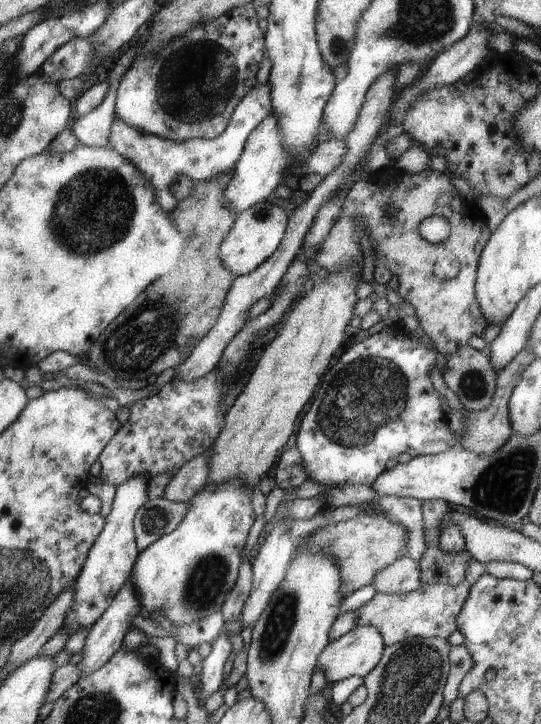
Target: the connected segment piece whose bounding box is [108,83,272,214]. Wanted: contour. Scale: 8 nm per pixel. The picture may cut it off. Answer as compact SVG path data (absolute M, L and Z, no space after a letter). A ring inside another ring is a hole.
M268 83L262 85L257 84L243 98L243 102L239 103L231 116L226 130L222 135L215 139L192 139L184 142L172 142L164 140L160 136L152 136L152 134L144 134L138 128L132 128L126 122L122 122L120 118L114 117L112 124L112 134L108 138L110 147L120 156L124 156L126 160L131 160L136 168L144 174L144 178L156 189L156 202L160 204L165 213L171 214L177 207L178 202L172 194L172 184L180 178L180 176L188 176L196 183L207 183L208 180L232 172L236 161L240 158L244 145L250 133L264 120L268 118L268 114L272 112L272 101L270 98L270 86Z

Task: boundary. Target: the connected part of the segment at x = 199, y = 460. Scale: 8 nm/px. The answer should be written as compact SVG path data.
M208 448L204 454L196 456L184 464L176 474L171 475L163 497L172 502L187 503L192 496L196 496L208 483L210 454L212 451Z

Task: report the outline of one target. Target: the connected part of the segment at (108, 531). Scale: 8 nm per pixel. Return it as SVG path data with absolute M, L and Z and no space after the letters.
M134 476L132 480L117 486L117 491L112 503L112 510L105 516L107 523L94 546L88 551L87 560L82 571L76 577L74 588L74 604L66 614L62 630L68 630L72 636L79 629L90 630L94 623L111 607L112 600L120 588L131 578L135 563L138 562L140 548L134 538L134 516L148 500L148 483L142 476Z

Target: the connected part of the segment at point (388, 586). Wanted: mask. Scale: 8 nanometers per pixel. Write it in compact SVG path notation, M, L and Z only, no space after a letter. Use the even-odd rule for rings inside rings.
M403 554L383 568L372 582L377 593L408 594L423 586L420 563Z

